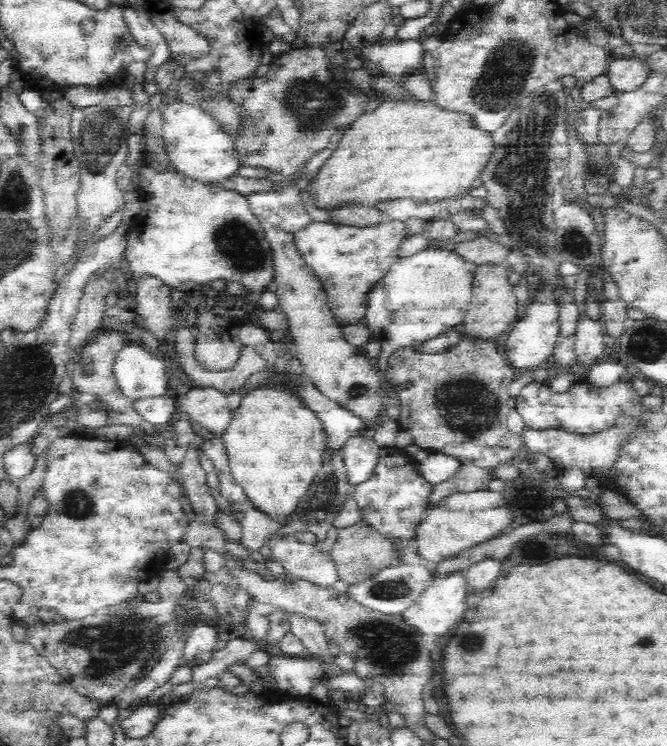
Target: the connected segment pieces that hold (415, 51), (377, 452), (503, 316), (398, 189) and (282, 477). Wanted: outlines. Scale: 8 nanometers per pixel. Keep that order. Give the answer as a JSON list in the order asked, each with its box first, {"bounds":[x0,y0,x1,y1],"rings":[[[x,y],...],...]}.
[{"bounds":[360,40,426,79],"rings":[[[378,40],[376,44],[360,48],[361,60],[378,73],[399,79],[418,70],[423,70],[422,60],[426,51],[422,43],[416,40],[397,42]]]},{"bounds":[341,436,381,489],"rings":[[[352,436],[341,448],[347,480],[352,489],[370,479],[381,456],[381,447],[371,438]]]},{"bounds":[462,263,518,340],"rings":[[[483,263],[476,266],[473,278],[473,292],[471,303],[464,318],[462,332],[466,337],[482,338],[493,340],[499,337],[504,330],[511,328],[518,320],[518,300],[514,295],[514,286],[508,280],[507,264],[504,263]]]},{"bounds":[304,98,493,212],"rings":[[[390,98],[382,101],[382,104],[379,104],[374,109],[374,112],[368,112],[368,114],[364,114],[362,118],[358,118],[358,122],[354,122],[354,126],[348,128],[348,130],[342,134],[342,140],[338,142],[338,146],[336,146],[336,150],[332,152],[332,156],[309,178],[304,189],[306,190],[306,194],[314,200],[316,208],[326,210],[327,212],[346,207],[347,205],[376,207],[383,203],[400,199],[410,199],[415,202],[437,202],[443,199],[462,197],[468,194],[473,181],[481,177],[481,172],[489,161],[492,151],[493,142],[491,135],[481,130],[476,130],[476,127],[472,126],[472,122],[470,122],[470,117],[466,116],[466,114],[442,110],[435,104],[428,104],[425,103],[425,101],[408,100],[408,102],[406,102],[396,101]]]},{"bounds":[220,346,325,523],"rings":[[[291,346],[289,350],[291,350],[291,352],[293,353],[292,360],[290,360],[288,363],[284,363],[284,361],[278,360],[274,364],[274,366],[272,366],[278,367],[278,370],[276,370],[276,374],[274,374],[276,380],[272,380],[274,386],[271,386],[270,384],[268,388],[258,388],[258,390],[254,390],[254,392],[249,392],[248,394],[246,394],[246,396],[241,399],[238,412],[236,412],[236,414],[233,414],[233,418],[230,421],[226,432],[224,432],[222,436],[220,436],[225,444],[225,449],[227,452],[227,457],[229,458],[229,467],[233,476],[233,480],[244,490],[248,502],[252,503],[253,506],[260,512],[267,514],[268,517],[282,523],[286,522],[288,518],[292,518],[292,514],[294,514],[294,512],[298,510],[298,504],[300,504],[300,500],[302,500],[302,498],[306,496],[306,492],[308,492],[308,490],[310,489],[310,485],[312,485],[312,482],[314,481],[317,470],[321,467],[321,456],[325,445],[325,432],[323,426],[321,425],[320,419],[316,416],[316,414],[314,414],[314,412],[308,410],[299,401],[299,398],[297,396],[294,396],[293,394],[291,394],[291,392],[289,392],[289,390],[285,390],[285,388],[283,388],[283,386],[279,384],[279,382],[281,381],[281,376],[280,378],[277,378],[278,371],[284,371],[284,373],[286,371],[294,371],[294,373],[300,373],[300,375],[304,375],[301,372],[300,364],[295,360],[296,350],[294,346]]]}]

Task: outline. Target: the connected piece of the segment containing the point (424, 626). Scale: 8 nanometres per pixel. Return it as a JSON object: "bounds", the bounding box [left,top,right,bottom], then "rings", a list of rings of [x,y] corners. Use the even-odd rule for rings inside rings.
{"bounds":[401,571,466,638],"rings":[[[450,571],[444,576],[438,576],[412,606],[409,606],[401,615],[404,622],[415,628],[425,638],[432,636],[444,636],[450,632],[456,624],[462,622],[466,614],[466,584],[465,574],[462,571]]]}

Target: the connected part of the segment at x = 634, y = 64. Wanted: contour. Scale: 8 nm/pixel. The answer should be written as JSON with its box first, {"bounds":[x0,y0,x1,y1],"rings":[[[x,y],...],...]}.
{"bounds":[605,58,649,92],"rings":[[[615,58],[609,60],[605,75],[614,91],[632,92],[644,84],[649,68],[643,60],[628,58]]]}

